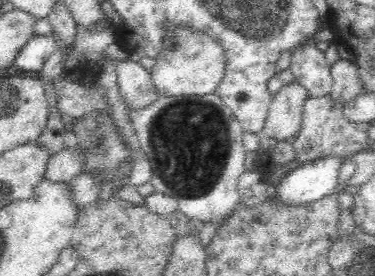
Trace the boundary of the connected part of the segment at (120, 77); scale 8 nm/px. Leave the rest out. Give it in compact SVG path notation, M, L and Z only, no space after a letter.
M130 59L117 64L117 83L124 106L140 110L156 102L160 94L149 73L139 62Z

